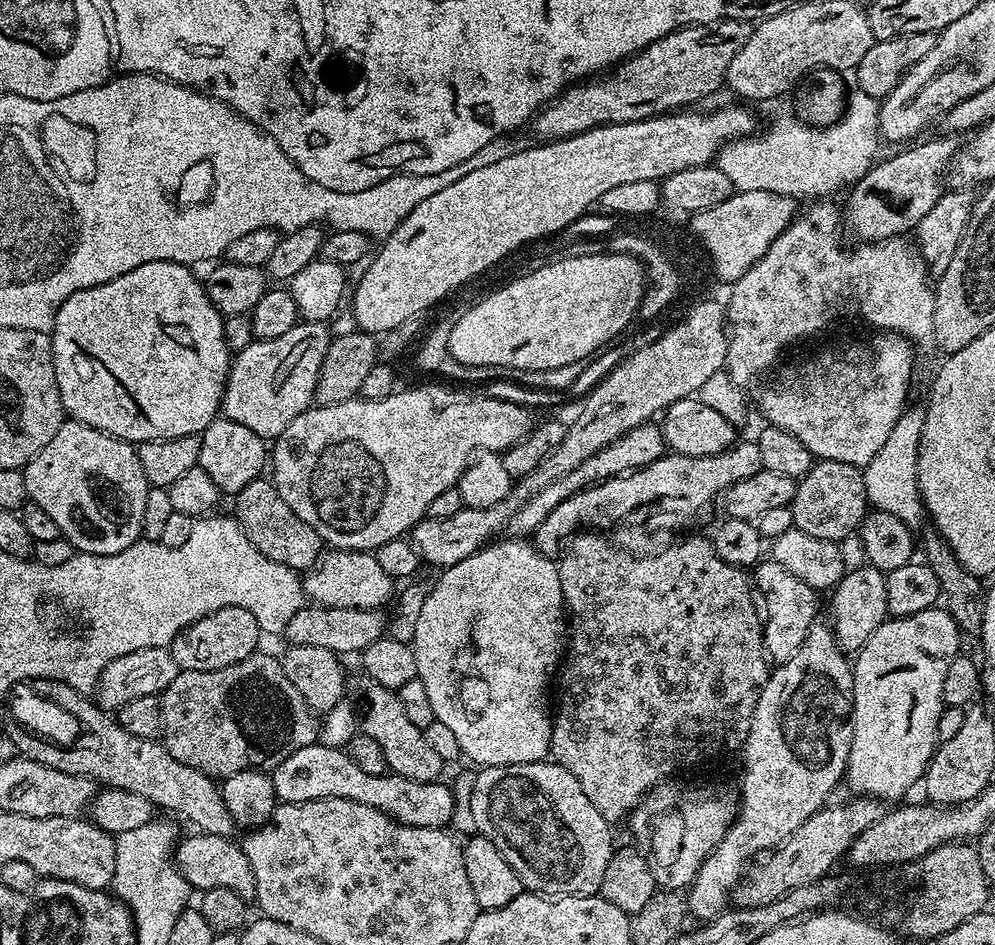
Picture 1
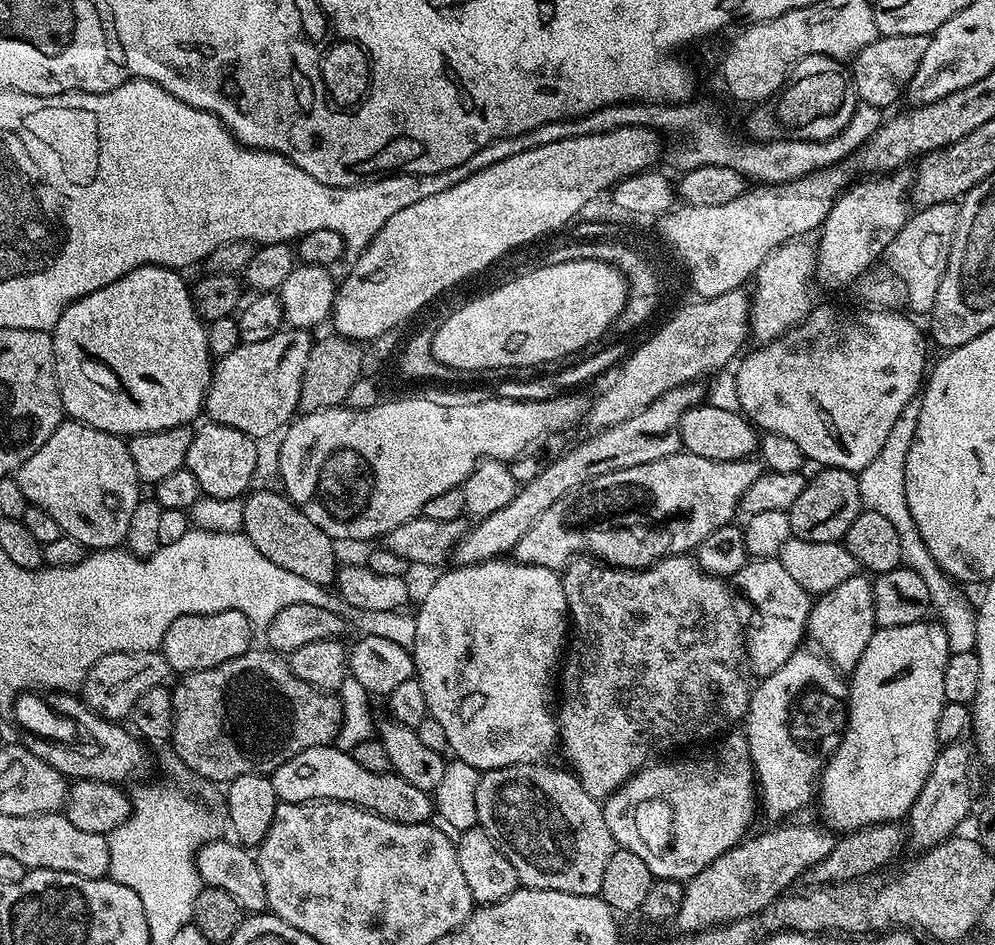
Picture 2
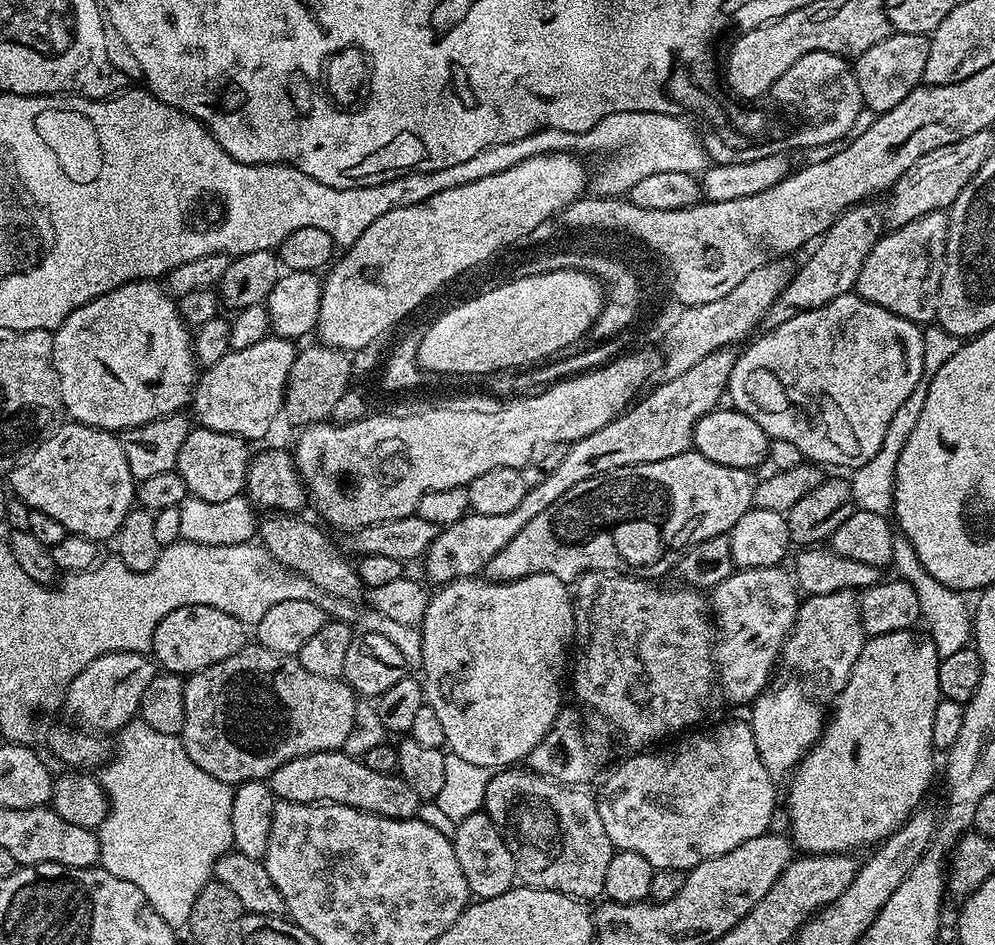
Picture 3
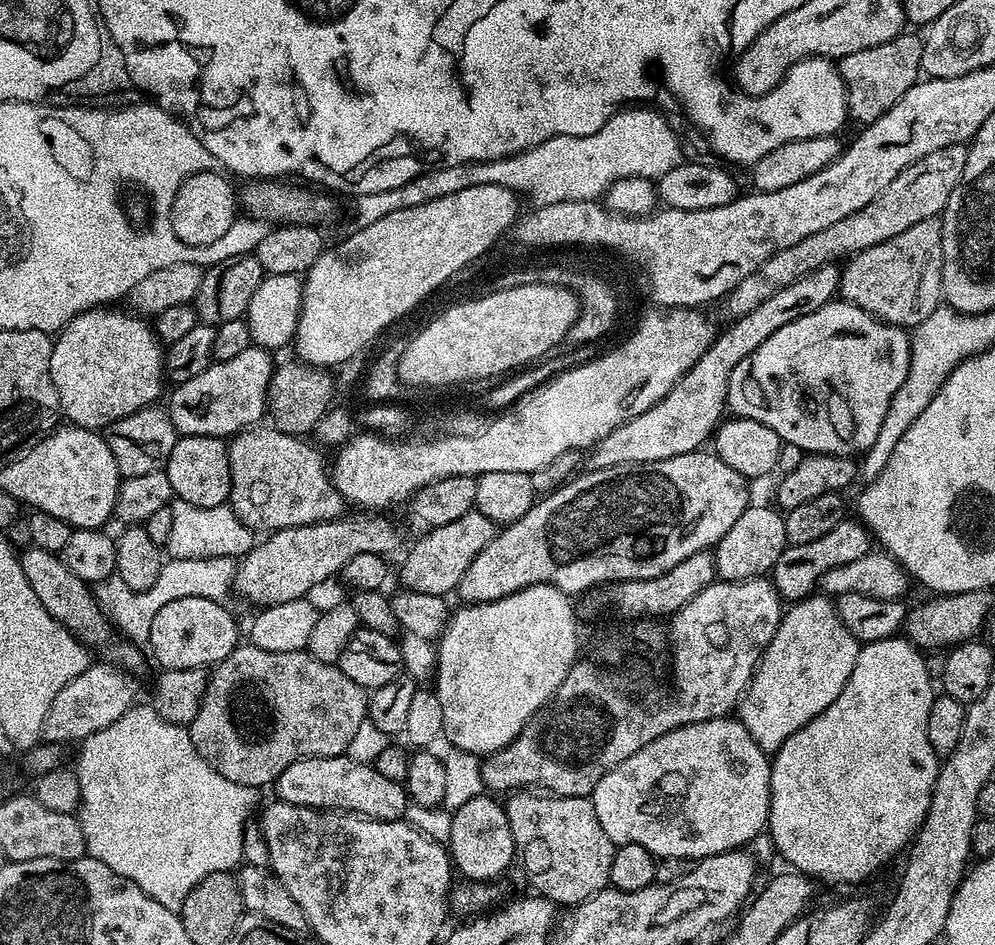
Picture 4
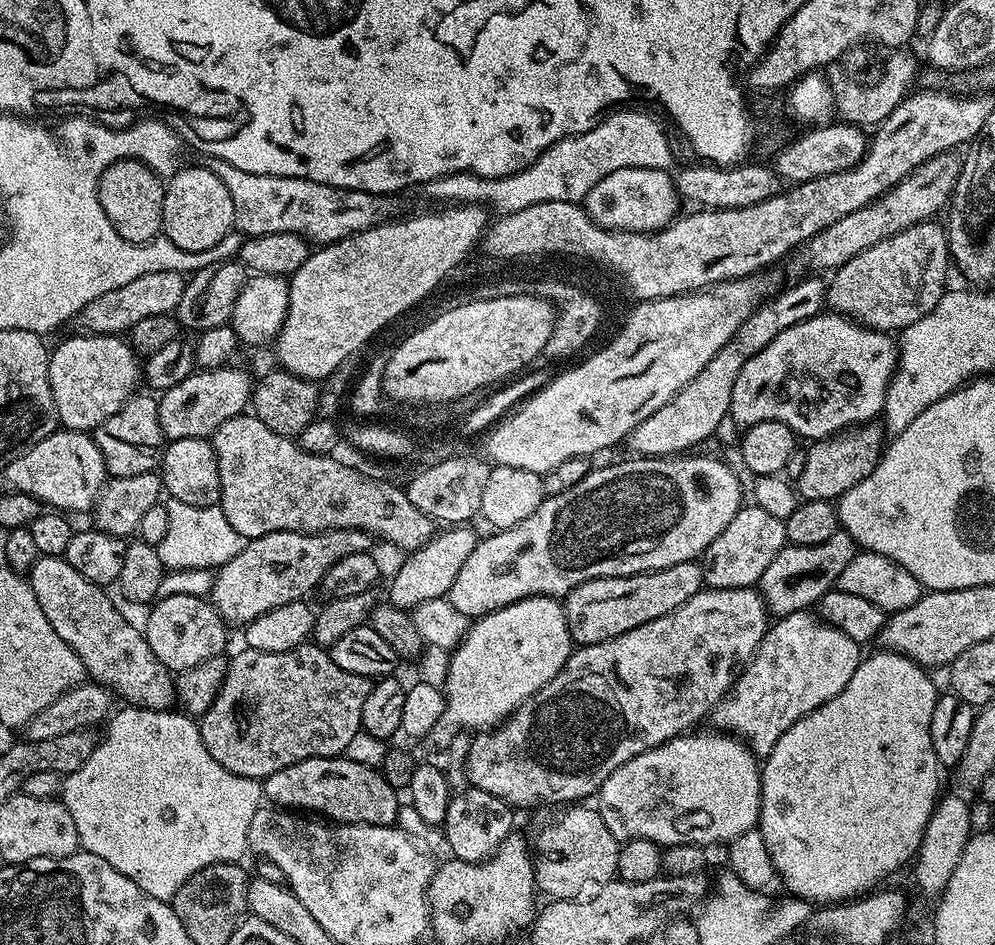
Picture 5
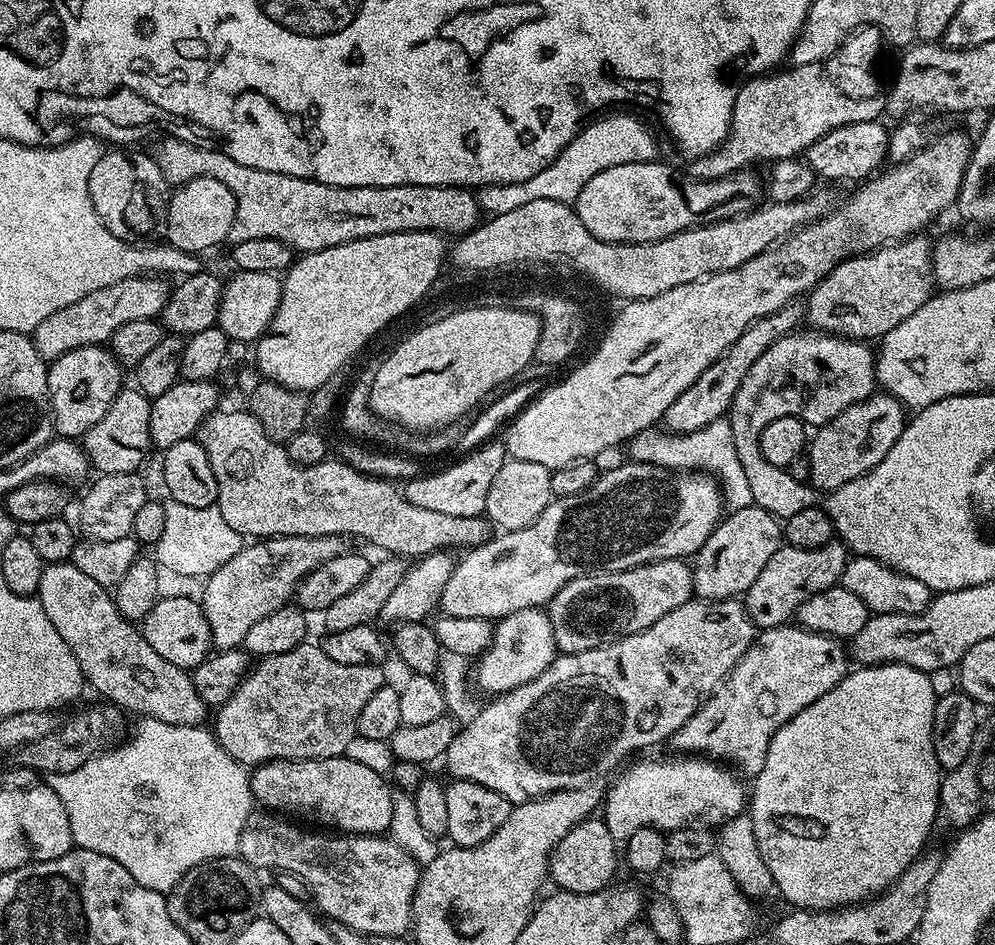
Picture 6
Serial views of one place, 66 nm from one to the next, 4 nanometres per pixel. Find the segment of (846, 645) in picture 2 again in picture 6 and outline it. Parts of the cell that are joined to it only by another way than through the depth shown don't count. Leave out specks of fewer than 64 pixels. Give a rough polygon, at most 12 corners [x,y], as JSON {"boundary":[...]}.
{"boundary":[[763,629],[674,733],[754,778],[770,738],[849,671],[845,645]]}

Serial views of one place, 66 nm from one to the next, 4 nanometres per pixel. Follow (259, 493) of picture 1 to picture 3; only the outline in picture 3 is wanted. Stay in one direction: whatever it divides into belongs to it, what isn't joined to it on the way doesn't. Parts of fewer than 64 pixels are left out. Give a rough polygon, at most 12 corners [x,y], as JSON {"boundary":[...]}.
{"boundary":[[269,513],[271,556],[323,592],[359,605],[359,571],[314,524]]}

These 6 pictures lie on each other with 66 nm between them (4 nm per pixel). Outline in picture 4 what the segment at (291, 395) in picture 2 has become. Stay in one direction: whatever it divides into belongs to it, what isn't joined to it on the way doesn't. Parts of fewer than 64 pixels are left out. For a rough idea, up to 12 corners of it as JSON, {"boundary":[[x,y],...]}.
{"boundary":[[251,347],[177,383],[180,436],[231,438],[268,407],[273,353]]}

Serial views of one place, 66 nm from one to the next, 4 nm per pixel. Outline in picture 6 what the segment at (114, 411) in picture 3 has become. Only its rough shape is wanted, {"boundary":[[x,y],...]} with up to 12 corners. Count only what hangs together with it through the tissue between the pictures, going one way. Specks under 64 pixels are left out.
{"boundary":[[99,344],[48,364],[55,431],[80,438],[110,410],[122,365]]}

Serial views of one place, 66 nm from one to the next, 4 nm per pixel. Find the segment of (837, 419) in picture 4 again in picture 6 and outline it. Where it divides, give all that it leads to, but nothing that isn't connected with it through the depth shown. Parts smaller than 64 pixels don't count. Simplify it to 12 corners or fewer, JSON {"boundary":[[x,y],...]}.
{"boundary":[[783,336],[734,396],[735,458],[775,418],[817,428],[875,391],[867,343]]}

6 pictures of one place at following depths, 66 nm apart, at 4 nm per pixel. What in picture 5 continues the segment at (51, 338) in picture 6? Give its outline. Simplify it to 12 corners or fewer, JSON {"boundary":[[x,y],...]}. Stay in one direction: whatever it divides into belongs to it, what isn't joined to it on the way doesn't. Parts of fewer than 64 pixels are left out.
{"boundary":[[185,273],[142,274],[78,314],[88,334],[124,334],[175,313]]}

